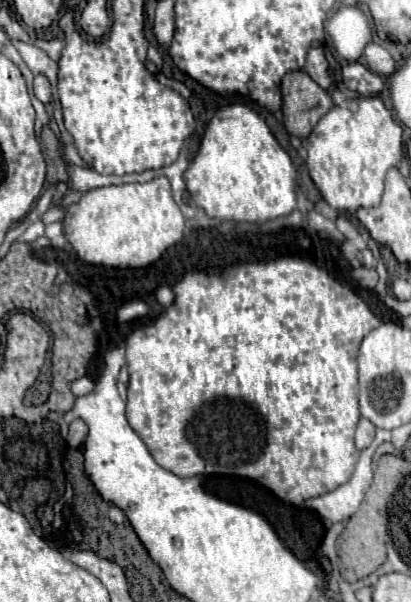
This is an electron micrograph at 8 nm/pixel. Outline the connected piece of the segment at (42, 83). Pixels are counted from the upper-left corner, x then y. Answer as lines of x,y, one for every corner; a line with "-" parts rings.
38,73
34,77
34,95
42,101
42,103
48,103
50,101
50,83
46,79
46,75

